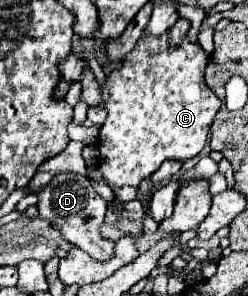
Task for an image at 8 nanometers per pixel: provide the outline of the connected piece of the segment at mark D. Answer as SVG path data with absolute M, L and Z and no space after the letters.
M57 174L51 184L47 188L43 188L39 194L39 214L53 222L65 240L73 242L75 246L79 246L81 250L85 250L93 260L99 260L99 262L107 262L109 258L115 256L115 250L113 250L113 242L109 240L103 240L99 236L99 230L101 230L101 222L105 218L105 212L107 212L107 202L93 190L91 182L85 178L85 176L79 176L79 174Z

